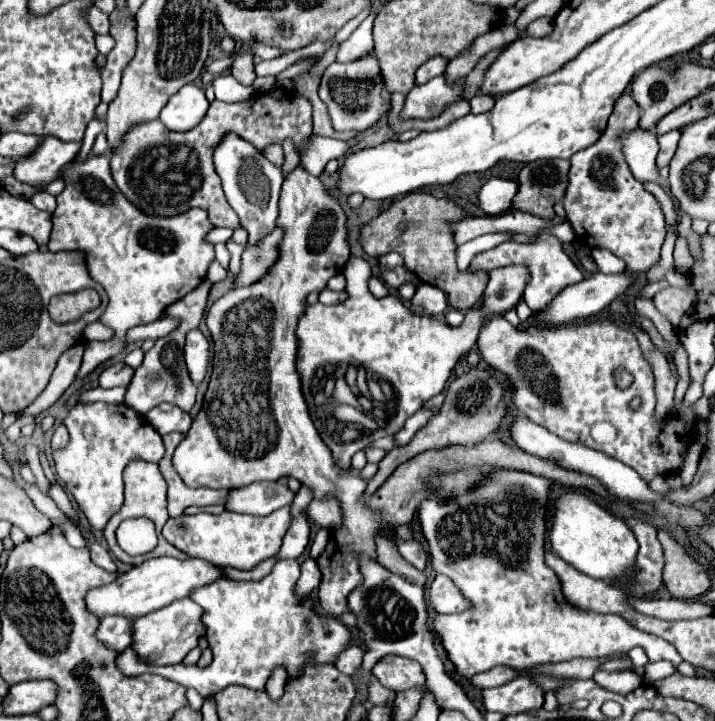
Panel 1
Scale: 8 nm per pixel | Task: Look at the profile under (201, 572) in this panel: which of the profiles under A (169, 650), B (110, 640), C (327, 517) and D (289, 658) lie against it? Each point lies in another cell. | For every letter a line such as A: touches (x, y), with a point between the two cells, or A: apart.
A: touches (161, 607)
B: touches (116, 615)
C: apart
D: touches (205, 584)

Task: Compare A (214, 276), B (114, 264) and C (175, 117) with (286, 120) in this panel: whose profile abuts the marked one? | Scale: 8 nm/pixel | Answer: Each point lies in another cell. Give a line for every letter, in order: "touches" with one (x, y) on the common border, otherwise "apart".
A: apart
B: touches (147, 212)
C: touches (188, 129)

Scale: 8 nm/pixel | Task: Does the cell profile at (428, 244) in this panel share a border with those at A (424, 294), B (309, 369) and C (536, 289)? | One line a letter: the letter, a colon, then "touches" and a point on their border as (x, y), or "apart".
A: touches (439, 289)
B: touches (485, 288)
C: touches (477, 272)

